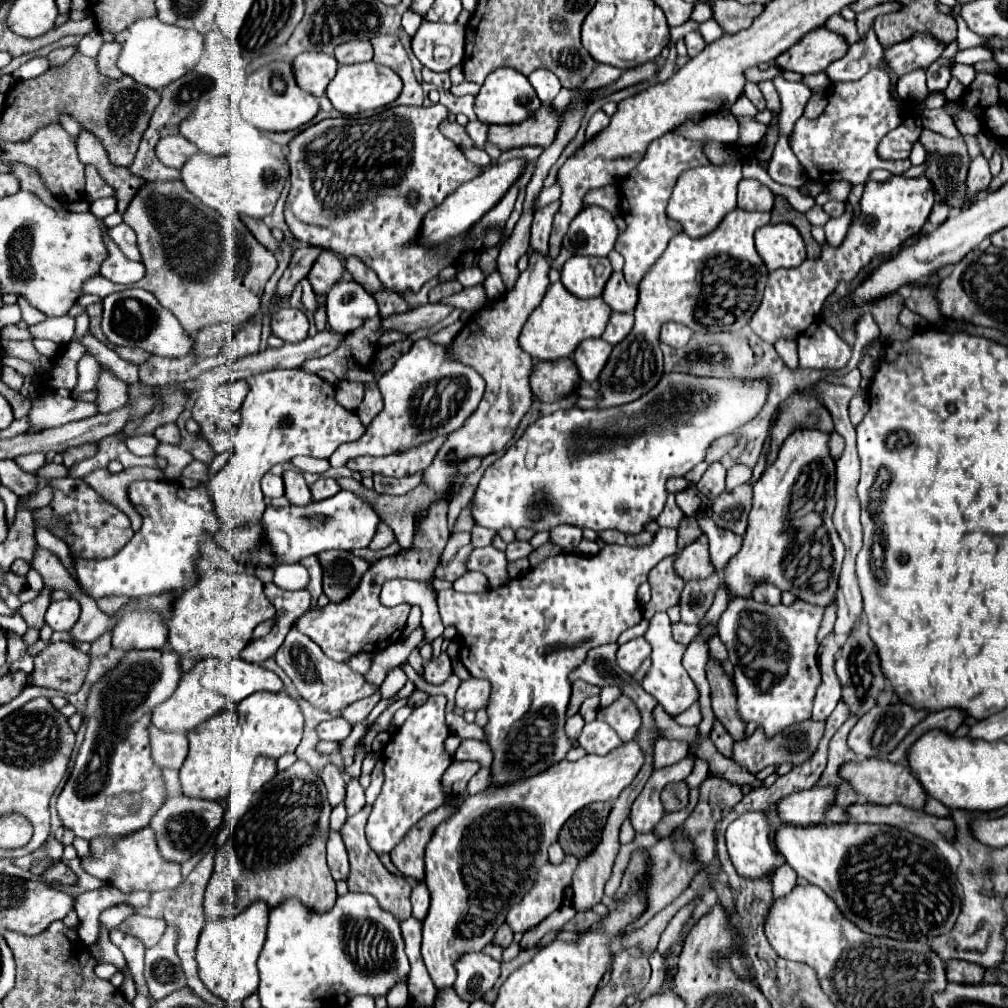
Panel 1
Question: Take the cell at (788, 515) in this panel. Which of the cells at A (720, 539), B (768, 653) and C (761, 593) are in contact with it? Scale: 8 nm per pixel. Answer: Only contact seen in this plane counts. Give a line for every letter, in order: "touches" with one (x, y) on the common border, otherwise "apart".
A: touches (733, 555)
B: touches (810, 603)
C: touches (765, 582)

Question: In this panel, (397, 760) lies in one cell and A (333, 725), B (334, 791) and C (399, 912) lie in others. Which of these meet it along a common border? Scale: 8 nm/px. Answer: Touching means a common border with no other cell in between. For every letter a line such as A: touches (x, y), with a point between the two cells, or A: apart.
A: apart
B: apart
C: touches (365, 832)

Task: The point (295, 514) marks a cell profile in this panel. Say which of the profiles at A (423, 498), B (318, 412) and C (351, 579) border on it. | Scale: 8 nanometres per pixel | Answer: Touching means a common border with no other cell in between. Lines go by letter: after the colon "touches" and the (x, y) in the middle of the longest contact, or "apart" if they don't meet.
A: touches (364, 501)
B: touches (260, 533)
C: touches (333, 549)

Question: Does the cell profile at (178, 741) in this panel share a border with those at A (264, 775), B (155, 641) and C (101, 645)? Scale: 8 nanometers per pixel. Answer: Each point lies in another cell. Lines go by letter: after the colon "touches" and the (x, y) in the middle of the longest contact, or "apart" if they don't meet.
A: apart
B: apart
C: apart

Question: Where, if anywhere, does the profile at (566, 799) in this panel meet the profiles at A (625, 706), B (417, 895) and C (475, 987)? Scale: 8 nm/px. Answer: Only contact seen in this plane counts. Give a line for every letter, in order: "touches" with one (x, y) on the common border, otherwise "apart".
A: touches (631, 738)
B: touches (429, 898)
C: touches (458, 960)

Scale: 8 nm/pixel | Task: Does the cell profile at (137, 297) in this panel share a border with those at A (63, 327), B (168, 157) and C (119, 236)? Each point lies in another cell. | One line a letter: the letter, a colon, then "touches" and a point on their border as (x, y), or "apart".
A: apart
B: apart
C: apart

